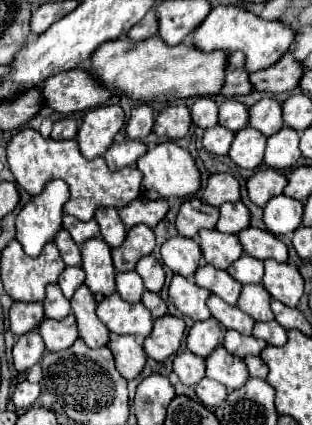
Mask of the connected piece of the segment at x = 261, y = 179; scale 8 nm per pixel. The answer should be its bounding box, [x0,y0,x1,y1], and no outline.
[247,169,287,207]

